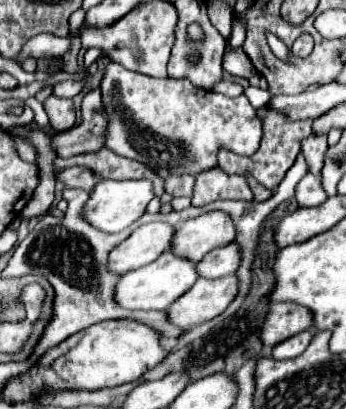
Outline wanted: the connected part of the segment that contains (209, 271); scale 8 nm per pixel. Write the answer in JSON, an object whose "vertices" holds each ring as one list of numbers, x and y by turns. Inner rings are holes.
{"vertices":[[230,243,226,247,218,247,210,253,206,253,204,259,200,259,198,277,218,279,218,277,234,275,234,271,238,269,238,263,240,263,240,253,238,253,236,243]]}

